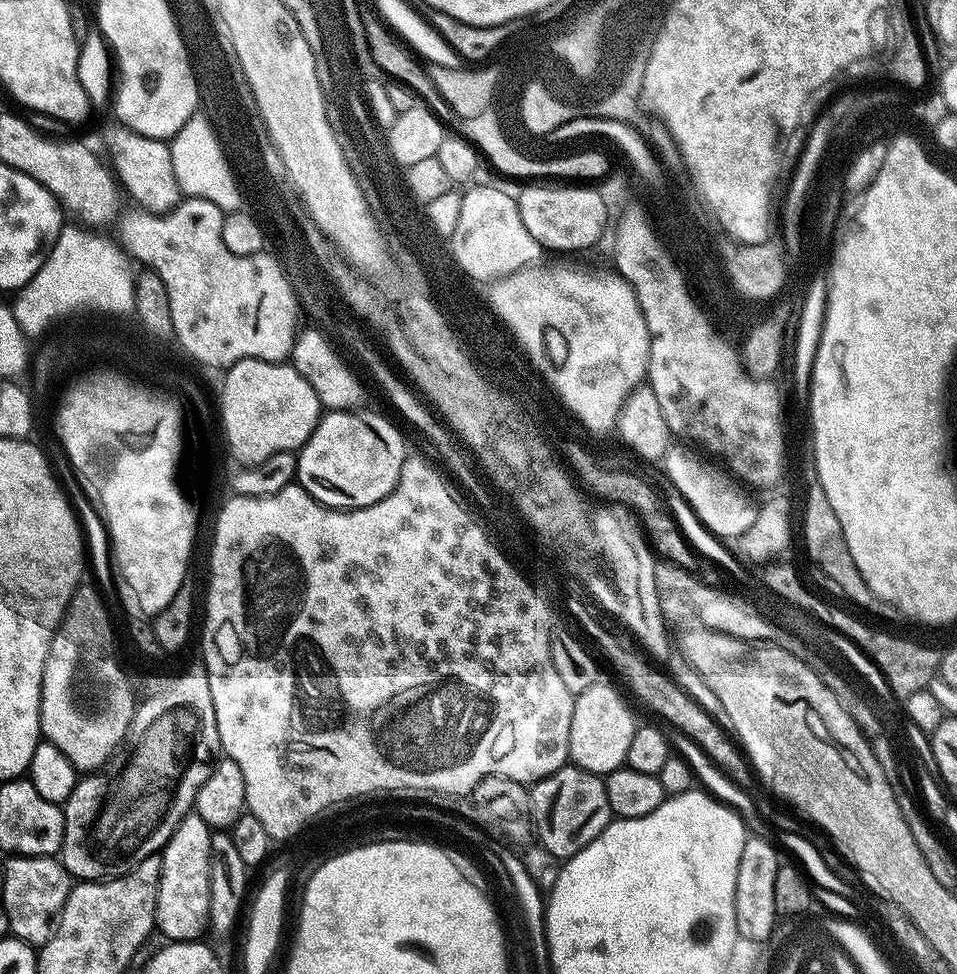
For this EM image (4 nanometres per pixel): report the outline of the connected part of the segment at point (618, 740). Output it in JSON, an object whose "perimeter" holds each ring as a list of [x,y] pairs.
{"perimeter":[[[597,682],[574,699],[568,743],[571,763],[587,772],[595,772],[601,778],[616,768],[625,767],[626,750],[630,748],[630,738],[634,738],[637,727],[638,720],[632,717],[627,702],[610,685]]]}

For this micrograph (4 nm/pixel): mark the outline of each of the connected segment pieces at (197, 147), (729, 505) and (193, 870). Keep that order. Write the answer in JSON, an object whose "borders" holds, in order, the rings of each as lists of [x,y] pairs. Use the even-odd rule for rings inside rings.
{"borders":[[[[192,116],[189,119],[192,124],[186,122],[188,128],[182,126],[182,130],[178,130],[178,134],[170,141],[174,174],[180,191],[188,198],[206,202],[216,200],[214,206],[228,204],[228,213],[232,212],[232,206],[236,205],[236,201],[232,189],[232,179],[228,176],[228,171],[231,170],[228,165],[229,157],[224,156],[223,146],[225,147],[225,145],[213,124],[205,122],[203,118],[196,120]]],[[[682,444],[669,445],[667,454],[662,461],[662,470],[669,481],[678,488],[681,496],[697,514],[711,534],[722,540],[739,538],[753,525],[758,511],[757,505],[748,498],[749,493],[723,469],[712,467],[702,459],[694,456],[693,449],[686,449]],[[694,453],[694,454],[693,454]]],[[[189,814],[174,830],[168,843],[162,849],[162,874],[160,875],[160,889],[156,903],[156,928],[165,936],[164,940],[199,941],[202,934],[208,932],[208,915],[210,914],[210,842],[213,829],[208,827],[202,818]]]]}

